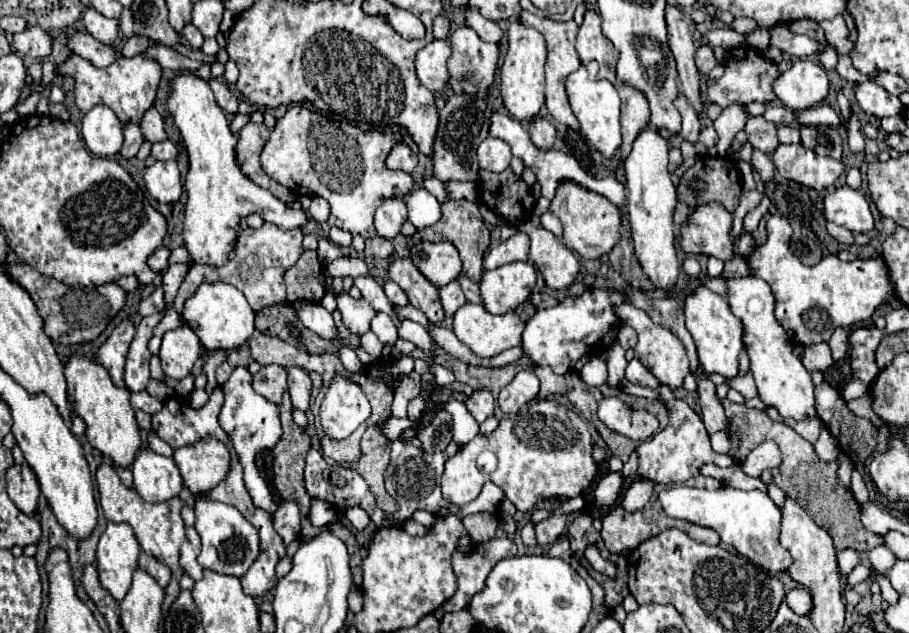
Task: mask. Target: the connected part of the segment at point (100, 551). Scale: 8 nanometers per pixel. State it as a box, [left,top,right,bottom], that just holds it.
[97,524,141,602]

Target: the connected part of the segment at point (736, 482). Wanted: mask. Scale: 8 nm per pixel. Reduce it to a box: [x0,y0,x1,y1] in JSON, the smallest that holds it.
[699,464,765,490]

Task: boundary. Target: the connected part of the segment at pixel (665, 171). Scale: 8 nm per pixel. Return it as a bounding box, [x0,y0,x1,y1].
[625,124,679,288]

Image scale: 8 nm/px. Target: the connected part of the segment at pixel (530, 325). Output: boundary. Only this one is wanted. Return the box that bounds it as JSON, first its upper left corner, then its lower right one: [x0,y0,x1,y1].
[523,290,625,374]

